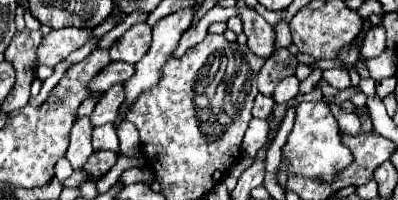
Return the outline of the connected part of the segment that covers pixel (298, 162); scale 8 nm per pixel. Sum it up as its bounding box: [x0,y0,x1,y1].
[283,101,351,181]

